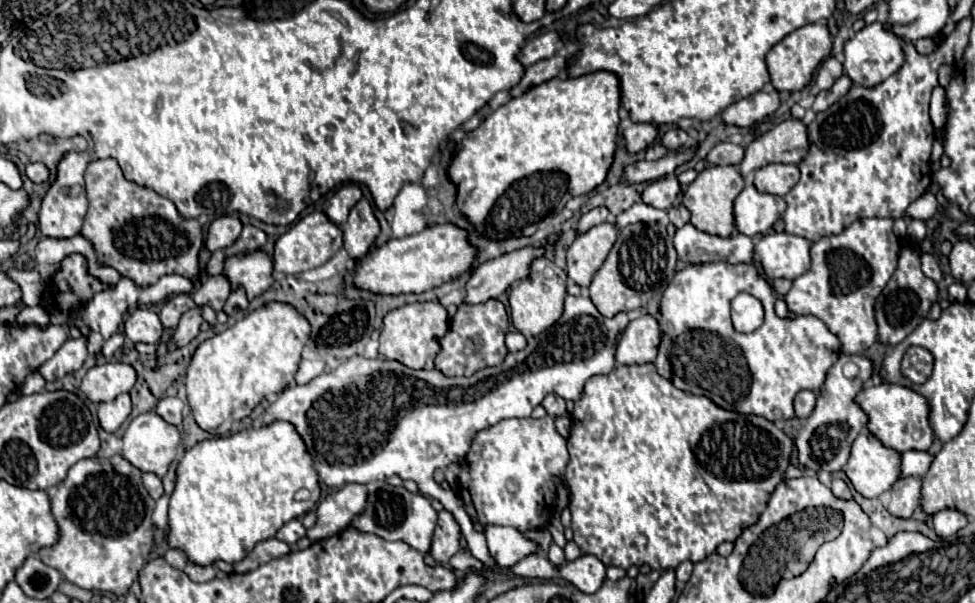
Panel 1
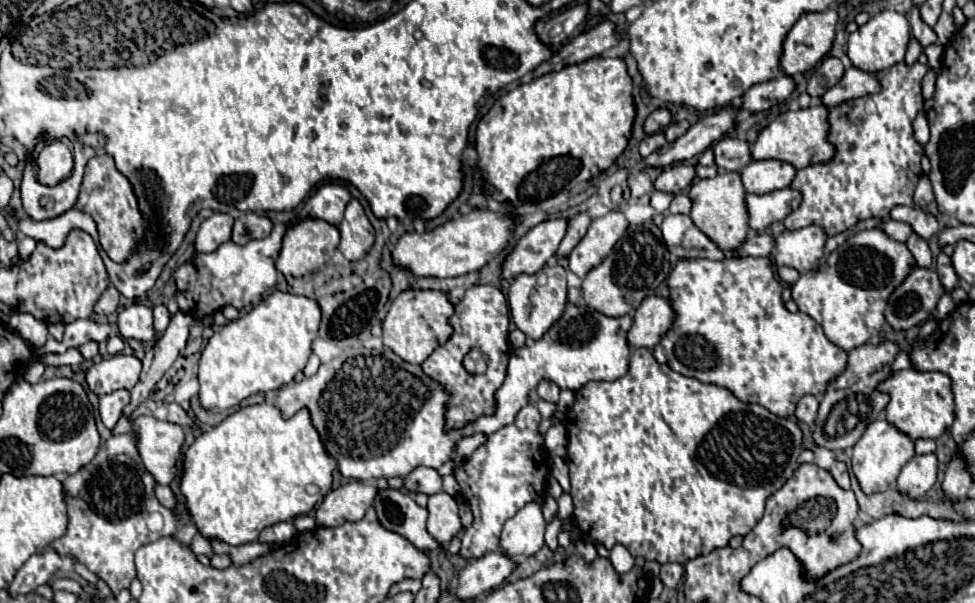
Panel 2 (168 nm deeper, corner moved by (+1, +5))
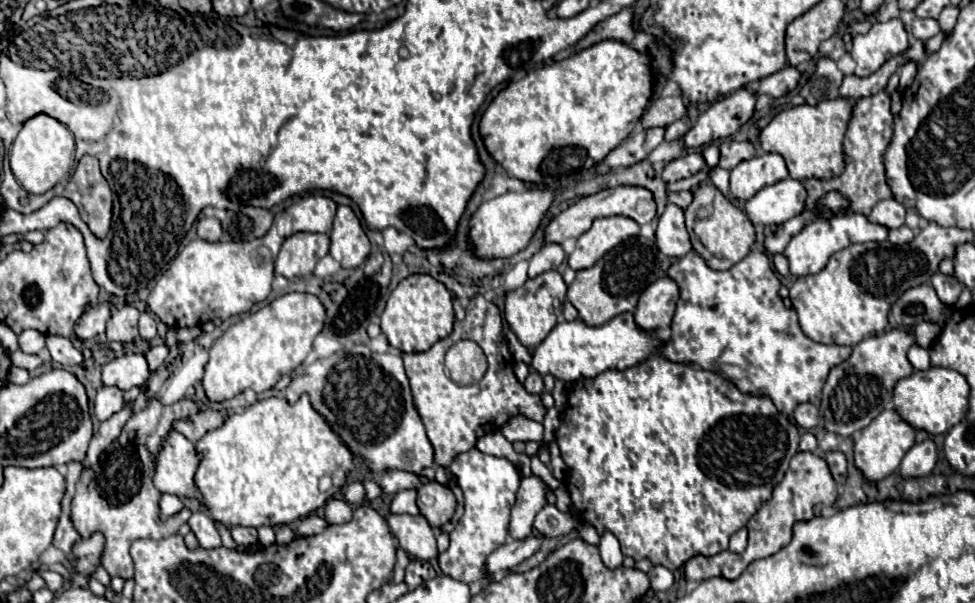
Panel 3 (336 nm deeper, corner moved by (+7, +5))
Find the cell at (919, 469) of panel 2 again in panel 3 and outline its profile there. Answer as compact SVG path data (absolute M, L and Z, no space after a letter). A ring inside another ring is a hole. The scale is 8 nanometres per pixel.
M926 439L922 443L916 443L900 463L900 475L902 477L926 477L932 473L936 465L936 445L932 439Z

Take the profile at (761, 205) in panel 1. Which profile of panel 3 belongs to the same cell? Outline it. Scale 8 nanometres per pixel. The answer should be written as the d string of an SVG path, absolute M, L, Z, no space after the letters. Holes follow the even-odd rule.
M788 177L784 181L760 189L752 199L744 201L744 211L754 225L780 225L792 219L794 215L800 215L804 211L804 201L806 201L806 189L802 187L802 183Z

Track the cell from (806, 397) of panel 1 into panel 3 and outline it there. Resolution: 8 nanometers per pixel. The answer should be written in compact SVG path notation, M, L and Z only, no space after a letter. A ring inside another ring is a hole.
M800 403L794 409L794 419L804 429L816 427L818 425L818 409L816 409L816 405L812 405L812 403Z

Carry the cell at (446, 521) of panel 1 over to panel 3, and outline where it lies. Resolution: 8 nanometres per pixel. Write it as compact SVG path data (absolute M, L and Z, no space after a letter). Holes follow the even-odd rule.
M430 481L418 489L418 509L436 529L446 525L454 517L456 497L446 485Z

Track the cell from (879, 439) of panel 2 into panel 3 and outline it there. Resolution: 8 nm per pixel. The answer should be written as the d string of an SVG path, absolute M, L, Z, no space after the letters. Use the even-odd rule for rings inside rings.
M884 411L854 439L854 465L864 473L864 477L868 477L868 481L880 481L880 477L888 477L888 473L898 471L904 453L912 445L914 429L896 411Z

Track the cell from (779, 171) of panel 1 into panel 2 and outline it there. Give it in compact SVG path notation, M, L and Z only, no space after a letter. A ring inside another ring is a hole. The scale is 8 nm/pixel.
M776 159L750 161L740 171L746 193L756 193L756 195L790 187L794 175L796 175L796 169L790 163L776 161Z

